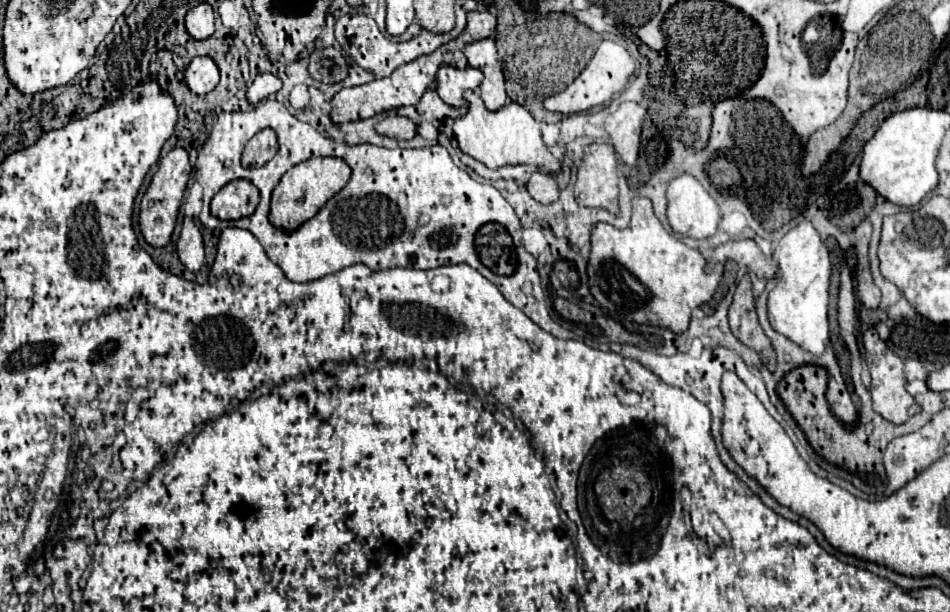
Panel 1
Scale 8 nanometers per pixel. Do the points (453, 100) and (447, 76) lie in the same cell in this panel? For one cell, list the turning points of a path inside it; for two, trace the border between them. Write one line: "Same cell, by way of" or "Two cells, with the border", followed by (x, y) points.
Same cell, by way of (454, 86)

